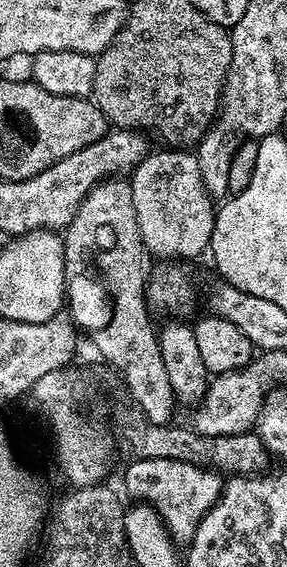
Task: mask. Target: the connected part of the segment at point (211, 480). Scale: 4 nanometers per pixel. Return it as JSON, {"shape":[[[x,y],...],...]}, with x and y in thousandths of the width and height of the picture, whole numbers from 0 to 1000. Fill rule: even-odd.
{"shape":[[[484,808],[456,817],[439,829],[443,868],[467,882],[491,882],[544,901],[610,958],[672,956],[683,931],[697,931],[697,917],[711,917],[718,905],[760,887],[774,873],[777,845],[742,827],[679,822],[672,815]]]}

